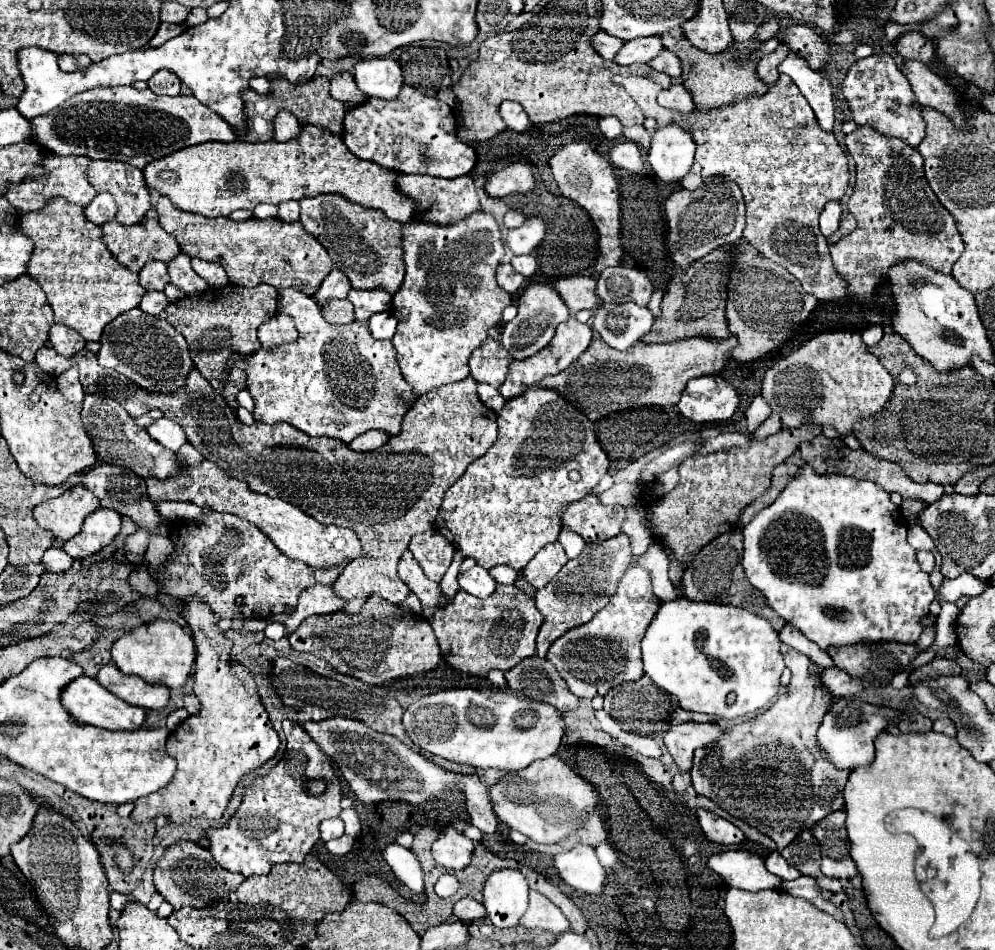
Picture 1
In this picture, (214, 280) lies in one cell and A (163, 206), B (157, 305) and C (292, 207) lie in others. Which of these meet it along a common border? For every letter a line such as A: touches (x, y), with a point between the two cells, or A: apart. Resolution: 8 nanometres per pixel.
A: touches (214, 261)
B: apart
C: apart

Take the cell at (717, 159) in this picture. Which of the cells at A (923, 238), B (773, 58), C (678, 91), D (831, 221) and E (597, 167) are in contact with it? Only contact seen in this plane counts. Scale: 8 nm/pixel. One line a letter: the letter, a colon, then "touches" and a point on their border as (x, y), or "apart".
A: touches (837, 270)
B: touches (776, 80)
C: touches (670, 108)
D: touches (819, 216)
E: apart

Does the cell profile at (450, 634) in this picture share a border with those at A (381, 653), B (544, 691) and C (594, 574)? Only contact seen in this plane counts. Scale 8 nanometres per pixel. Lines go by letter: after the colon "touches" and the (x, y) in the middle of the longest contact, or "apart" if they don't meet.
A: touches (436, 638)
B: touches (518, 662)
C: touches (541, 624)

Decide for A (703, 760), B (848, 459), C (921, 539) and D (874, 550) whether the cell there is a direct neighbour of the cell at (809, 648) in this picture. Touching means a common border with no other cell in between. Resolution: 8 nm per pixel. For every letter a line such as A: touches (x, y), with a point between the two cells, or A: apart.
A: touches (799, 651)
B: apart
C: apart
D: touches (805, 636)

